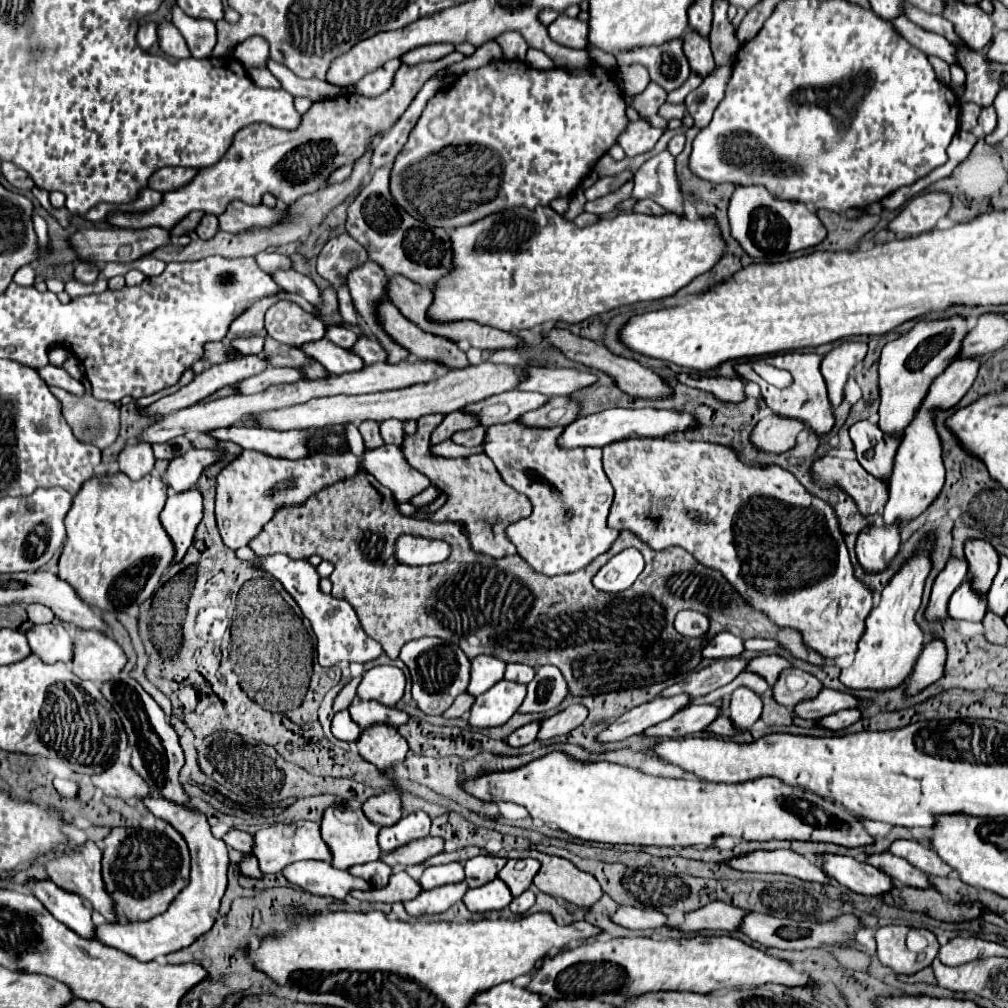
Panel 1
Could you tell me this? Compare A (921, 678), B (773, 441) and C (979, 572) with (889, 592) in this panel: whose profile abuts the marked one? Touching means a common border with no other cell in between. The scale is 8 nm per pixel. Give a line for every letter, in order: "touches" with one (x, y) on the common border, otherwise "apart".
A: touches (915, 662)
B: apart
C: apart

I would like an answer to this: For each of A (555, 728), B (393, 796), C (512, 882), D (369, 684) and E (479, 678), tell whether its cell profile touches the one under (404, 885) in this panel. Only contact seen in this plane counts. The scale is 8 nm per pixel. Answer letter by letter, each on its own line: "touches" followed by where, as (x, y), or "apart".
A: apart
B: apart
C: apart
D: apart
E: apart

